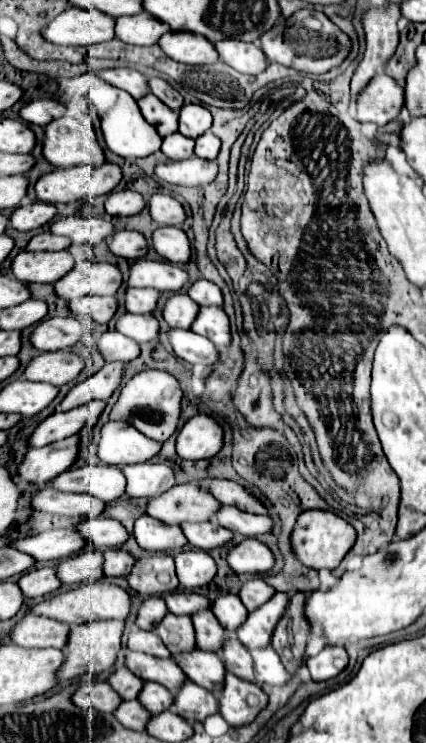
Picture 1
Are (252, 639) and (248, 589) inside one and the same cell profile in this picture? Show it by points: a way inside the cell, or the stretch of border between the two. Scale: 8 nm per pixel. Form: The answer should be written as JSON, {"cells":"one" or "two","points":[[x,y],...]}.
{"cells":"two","points":[[248,612],[252,612],[253,610],[256,610],[257,608],[263,606],[263,604],[266,604],[268,601],[270,601],[271,596],[276,591]]}

